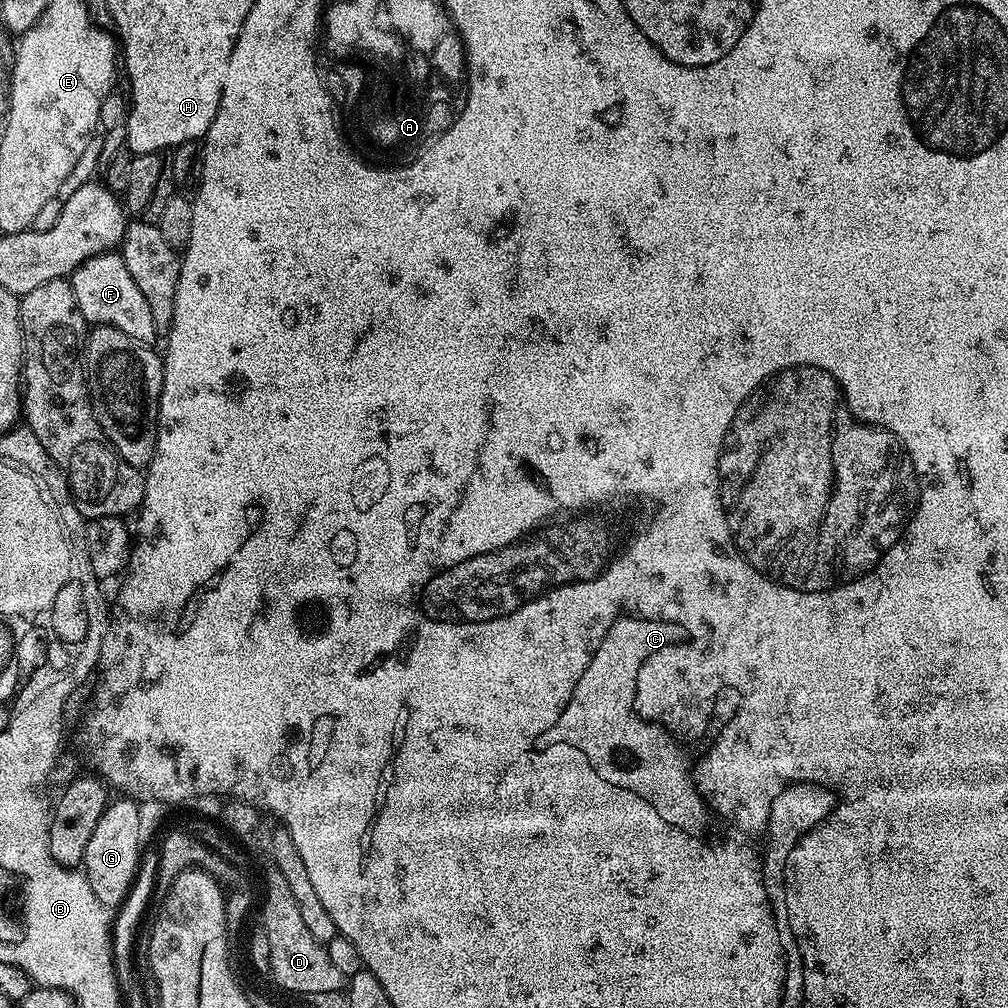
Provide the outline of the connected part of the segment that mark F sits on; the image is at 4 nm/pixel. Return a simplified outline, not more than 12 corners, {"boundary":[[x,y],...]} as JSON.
{"boundary":[[119,251],[70,277],[85,322],[155,345],[158,329]]}

